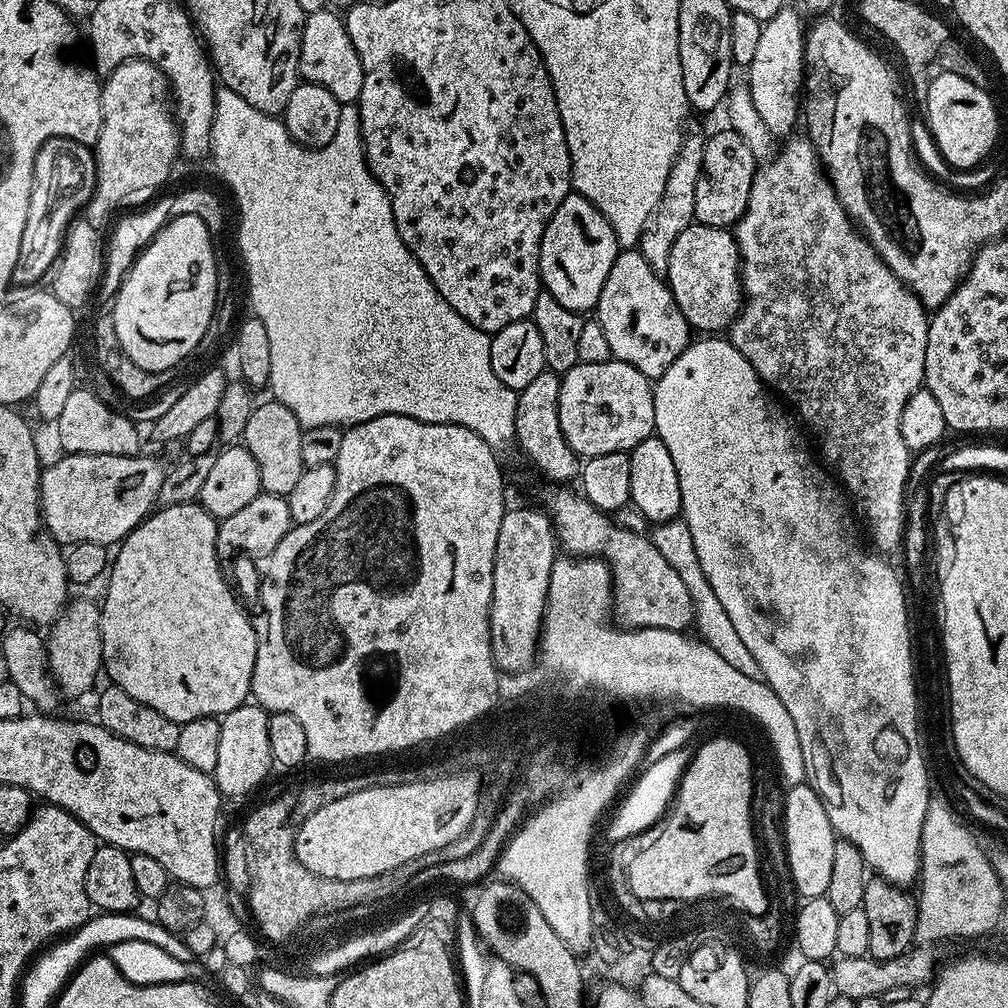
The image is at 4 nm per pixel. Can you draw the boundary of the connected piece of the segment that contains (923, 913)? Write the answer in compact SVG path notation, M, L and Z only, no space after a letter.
M936 796L929 797L922 822L919 888L920 896L918 892L916 898L915 941L924 946L948 938L976 938L990 931L994 932L999 927L1001 910L1006 907L1006 890L1001 886L989 855L984 854L971 832L956 820L951 810Z

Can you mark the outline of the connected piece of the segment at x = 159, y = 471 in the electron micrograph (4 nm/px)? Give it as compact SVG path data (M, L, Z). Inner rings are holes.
M60 454L40 474L40 517L61 546L80 543L119 545L157 507L166 465L152 456L137 454Z

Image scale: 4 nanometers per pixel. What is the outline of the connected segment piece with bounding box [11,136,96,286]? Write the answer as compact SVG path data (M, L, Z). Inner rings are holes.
M55 136L42 142L32 163L32 193L26 226L11 261L14 283L24 284L20 286L36 286L44 275L47 277L53 271L60 259L60 250L64 247L64 234L68 231L68 225L87 205L95 189L96 158L89 145L65 136Z

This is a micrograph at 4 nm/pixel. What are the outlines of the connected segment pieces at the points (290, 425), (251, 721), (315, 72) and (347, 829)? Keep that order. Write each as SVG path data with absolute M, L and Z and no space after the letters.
M271 398L265 399L265 404L257 403L253 407L249 421L246 422L245 432L242 437L243 447L254 454L254 462L258 462L258 478L260 487L265 492L287 498L290 490L298 483L304 473L302 462L302 434L298 418L289 407L282 406L282 402Z
M246 702L234 710L230 710L220 720L218 734L218 766L214 773L216 786L221 797L244 796L252 792L268 776L268 771L274 768L270 754L270 737L266 726L269 713L259 704Z
M327 7L305 15L300 43L300 74L309 84L326 86L342 106L355 105L360 99L364 71L358 50L354 50L354 42L350 42L343 19Z
M452 770L449 773L449 776L440 774L433 780L420 780L410 785L360 790L303 817L299 821L300 828L298 824L294 832L298 862L322 878L374 878L378 874L386 874L386 870L394 870L394 866L402 866L402 862L410 862L410 858L430 854L430 850L438 850L454 842L454 838L458 838L458 834L462 834L474 818L480 804L482 780L475 771Z

